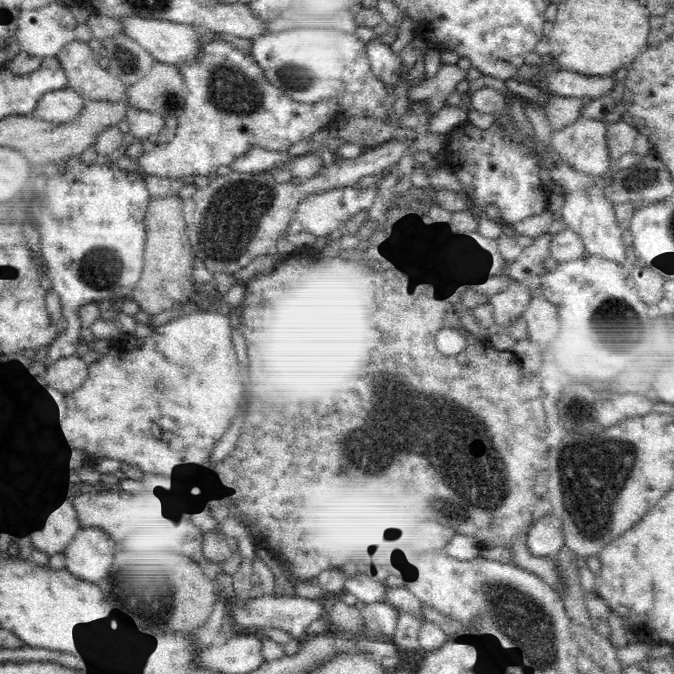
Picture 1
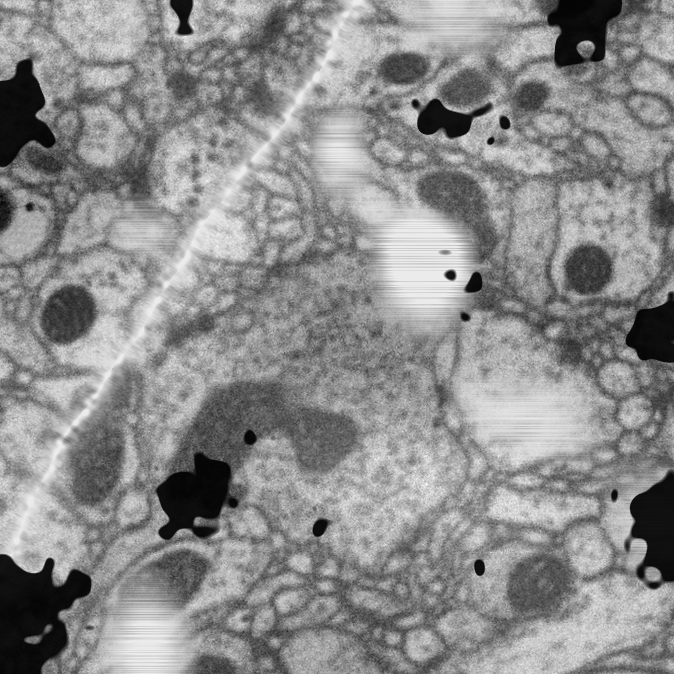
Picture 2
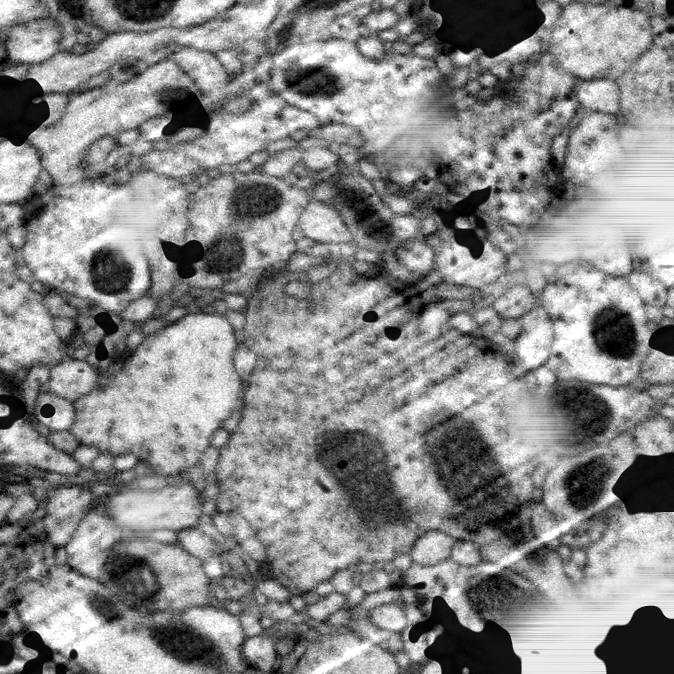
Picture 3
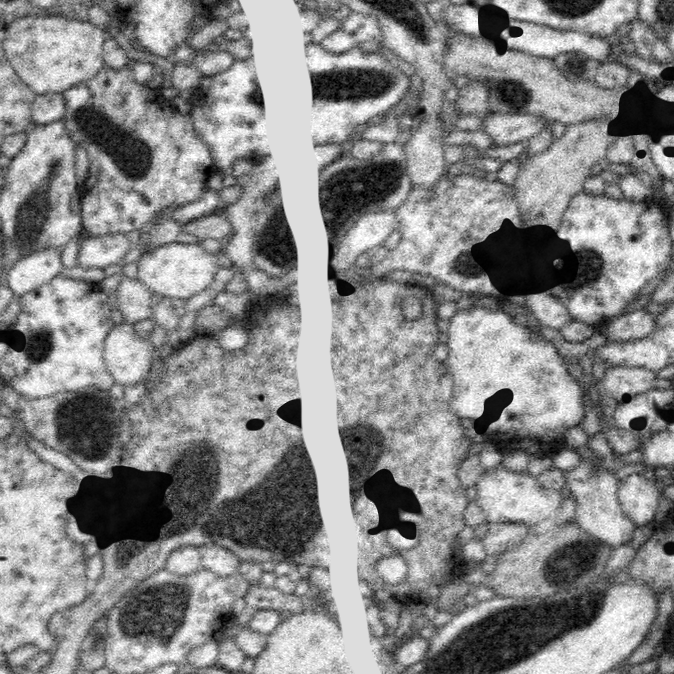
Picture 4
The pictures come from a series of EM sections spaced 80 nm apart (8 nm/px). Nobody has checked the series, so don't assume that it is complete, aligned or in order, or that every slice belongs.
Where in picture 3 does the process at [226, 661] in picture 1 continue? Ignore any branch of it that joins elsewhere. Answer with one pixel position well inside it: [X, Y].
[260, 651]

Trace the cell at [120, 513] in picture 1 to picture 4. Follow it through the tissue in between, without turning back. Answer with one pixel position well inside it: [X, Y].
[510, 497]

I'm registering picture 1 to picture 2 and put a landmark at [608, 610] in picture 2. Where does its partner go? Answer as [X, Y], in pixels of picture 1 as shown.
[67, 609]

